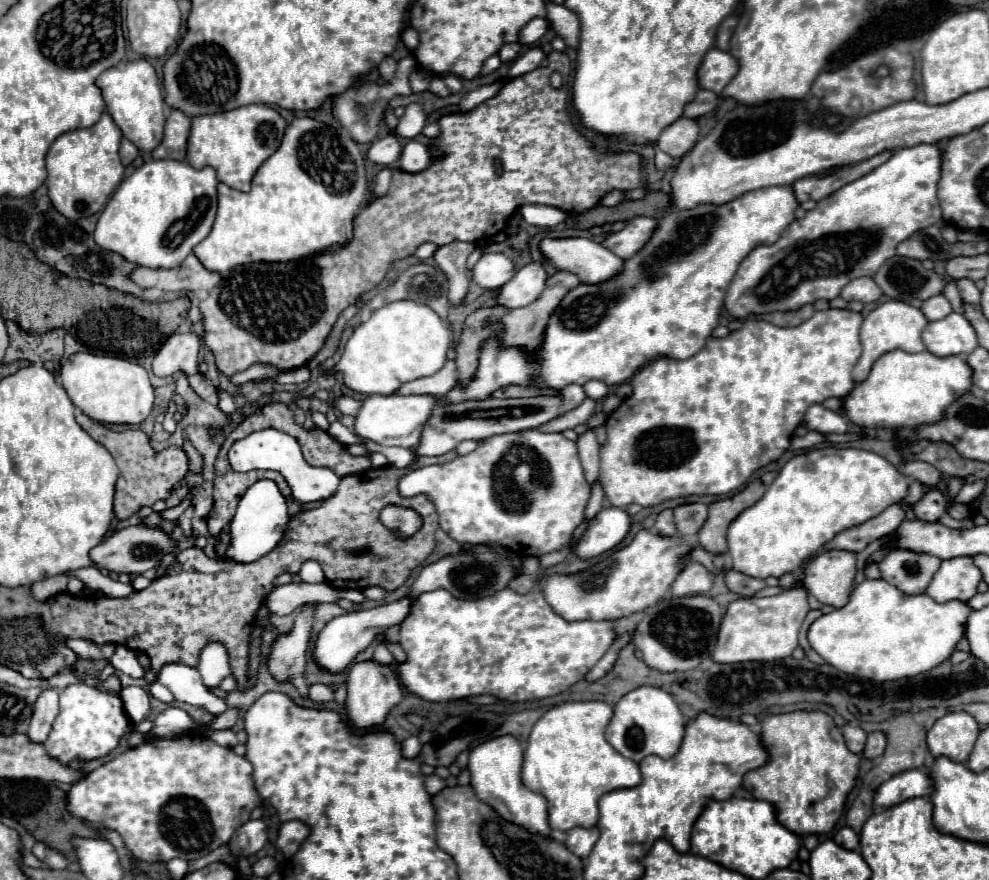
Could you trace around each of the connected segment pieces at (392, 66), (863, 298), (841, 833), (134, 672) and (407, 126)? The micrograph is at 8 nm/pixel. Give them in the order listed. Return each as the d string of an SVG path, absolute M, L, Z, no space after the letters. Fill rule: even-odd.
M392 56L384 58L384 60L380 62L378 70L380 70L380 76L382 76L384 80L392 80L392 78L394 78L394 74L396 74L396 60L394 60Z
M856 278L856 280L852 280L850 284L846 284L844 288L842 288L842 294L840 294L846 302L850 302L850 300L860 300L860 302L864 302L864 304L868 304L868 302L876 302L880 296L882 296L882 292L880 292L880 288L878 288L878 284L872 280L872 278Z
M844 826L844 828L840 828L834 834L834 842L840 844L840 846L844 846L844 848L848 848L848 850L856 850L858 848L858 834L852 828Z
M122 644L114 646L114 654L112 654L110 662L116 670L120 670L120 672L132 676L132 678L144 678L144 668L136 660L134 650L128 648L128 646L122 646Z
M408 104L404 116L400 118L400 122L396 126L396 134L402 138L414 138L422 132L426 120L427 116L420 104Z

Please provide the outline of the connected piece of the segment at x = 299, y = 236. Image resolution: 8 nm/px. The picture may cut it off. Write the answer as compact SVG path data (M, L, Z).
M310 116L294 118L288 124L278 150L256 170L248 192L228 188L222 182L218 184L218 212L212 232L196 244L194 254L208 270L226 272L240 264L300 260L312 252L324 252L324 248L330 248L332 244L346 244L352 240L352 220L362 208L366 194L368 182L358 144L350 136L340 134L332 126Z

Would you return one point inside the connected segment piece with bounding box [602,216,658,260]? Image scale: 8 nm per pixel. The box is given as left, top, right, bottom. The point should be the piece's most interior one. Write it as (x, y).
(625, 244)

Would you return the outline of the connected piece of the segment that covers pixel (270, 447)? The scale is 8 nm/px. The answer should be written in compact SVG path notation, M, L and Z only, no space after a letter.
M268 428L264 432L252 432L252 436L246 436L244 440L238 440L230 448L228 460L230 460L230 465L236 472L248 472L254 469L280 472L292 488L292 498L298 500L298 502L326 500L336 492L336 488L340 484L340 478L332 470L312 468L310 464L306 464L298 442L290 434L284 434L284 432L274 430L274 428Z

